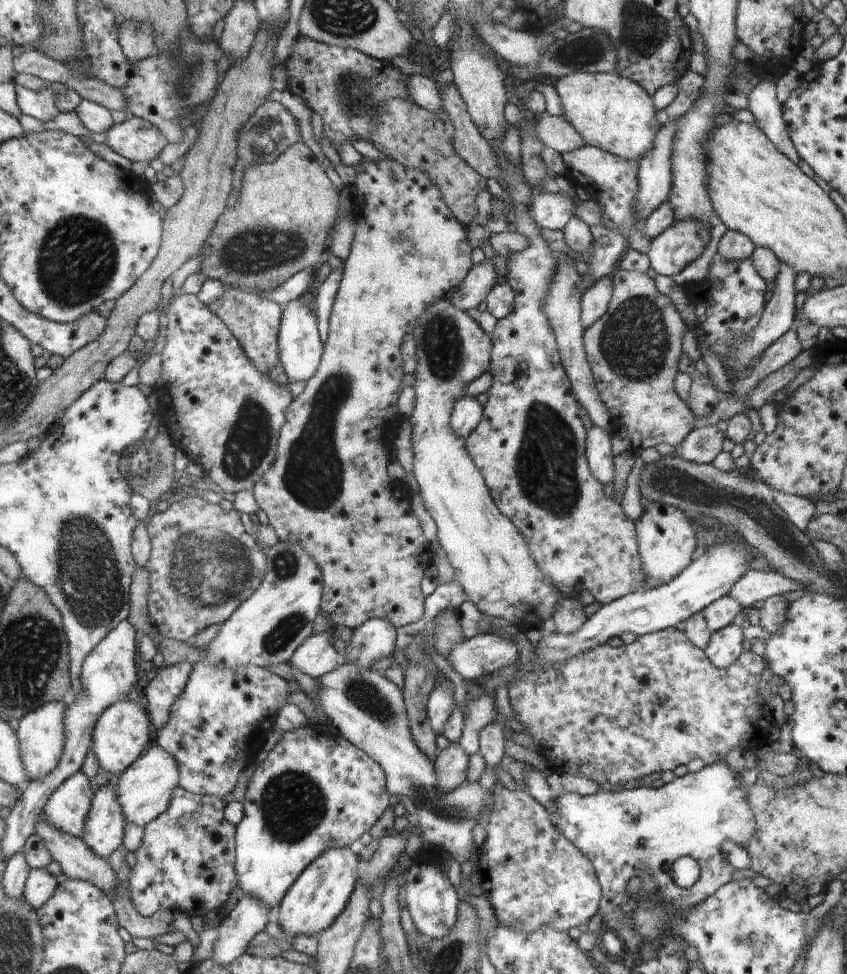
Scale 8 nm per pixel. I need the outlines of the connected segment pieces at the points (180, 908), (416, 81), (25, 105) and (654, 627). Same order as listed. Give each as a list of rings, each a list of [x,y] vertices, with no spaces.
[[[179,787],[174,792],[174,797],[171,803],[171,808],[164,812],[159,819],[154,820],[151,824],[148,824],[145,828],[145,840],[144,845],[136,852],[137,864],[134,868],[131,868],[131,880],[129,890],[131,891],[131,898],[136,906],[136,909],[146,917],[152,917],[157,912],[164,911],[167,909],[174,910],[174,912],[182,912],[190,917],[206,917],[211,911],[218,911],[226,905],[232,889],[237,887],[239,883],[238,877],[235,876],[235,865],[234,865],[234,826],[232,822],[226,818],[226,807],[224,802],[220,798],[208,797],[196,795],[195,793],[189,792],[183,787]]]
[[[416,74],[409,76],[407,91],[409,92],[410,100],[416,105],[430,112],[443,110],[441,88],[436,84],[432,75]]]
[[[18,85],[19,104],[23,115],[29,115],[40,121],[55,120],[61,113],[58,108],[58,95],[54,94],[54,88],[49,87],[44,91],[36,91]]]
[[[727,545],[711,547],[671,582],[658,587],[641,587],[612,603],[600,606],[600,610],[593,616],[589,616],[576,633],[566,635],[557,631],[545,633],[543,638],[533,645],[535,657],[531,660],[531,664],[534,669],[542,670],[547,667],[556,667],[570,661],[573,657],[584,655],[592,648],[605,644],[612,637],[629,633],[638,638],[641,635],[675,627],[727,595],[748,572],[747,563],[747,553],[740,550],[740,547],[736,549]]]

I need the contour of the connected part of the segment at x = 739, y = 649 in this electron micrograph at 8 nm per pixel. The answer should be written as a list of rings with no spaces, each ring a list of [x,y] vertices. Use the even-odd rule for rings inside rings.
[[[729,625],[711,634],[705,649],[711,664],[719,668],[728,668],[744,653],[743,626]]]

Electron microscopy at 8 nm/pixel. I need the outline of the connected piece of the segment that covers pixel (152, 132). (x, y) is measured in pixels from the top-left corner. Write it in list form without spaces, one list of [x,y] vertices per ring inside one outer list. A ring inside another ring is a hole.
[[[129,116],[122,124],[116,124],[112,130],[107,133],[107,139],[104,142],[105,147],[111,148],[122,157],[132,162],[150,163],[152,160],[158,159],[160,152],[171,143],[167,135],[162,132],[158,126],[150,123],[141,117]]]

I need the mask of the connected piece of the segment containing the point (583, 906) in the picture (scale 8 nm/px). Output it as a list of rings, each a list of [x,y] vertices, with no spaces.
[[[498,781],[493,788],[493,809],[481,832],[477,852],[477,872],[475,874],[481,893],[490,901],[498,923],[505,927],[514,925],[514,930],[528,933],[549,925],[559,931],[571,931],[590,920],[600,901],[598,874],[591,861],[574,844],[562,837],[555,828],[552,816],[527,791],[507,790]]]

